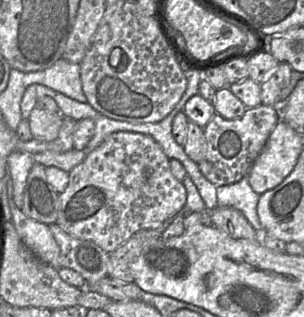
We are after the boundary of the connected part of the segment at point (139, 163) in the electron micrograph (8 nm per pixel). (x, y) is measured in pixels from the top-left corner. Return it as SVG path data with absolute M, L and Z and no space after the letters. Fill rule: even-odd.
M119 131L110 134L106 139L77 166L69 172L69 182L66 189L58 195L59 211L56 224L61 227L70 236L94 242L106 253L111 253L120 245L128 241L135 233L157 227L168 220L173 220L174 217L184 211L187 192L182 181L177 180L170 170L170 159L165 155L161 146L149 135Z

